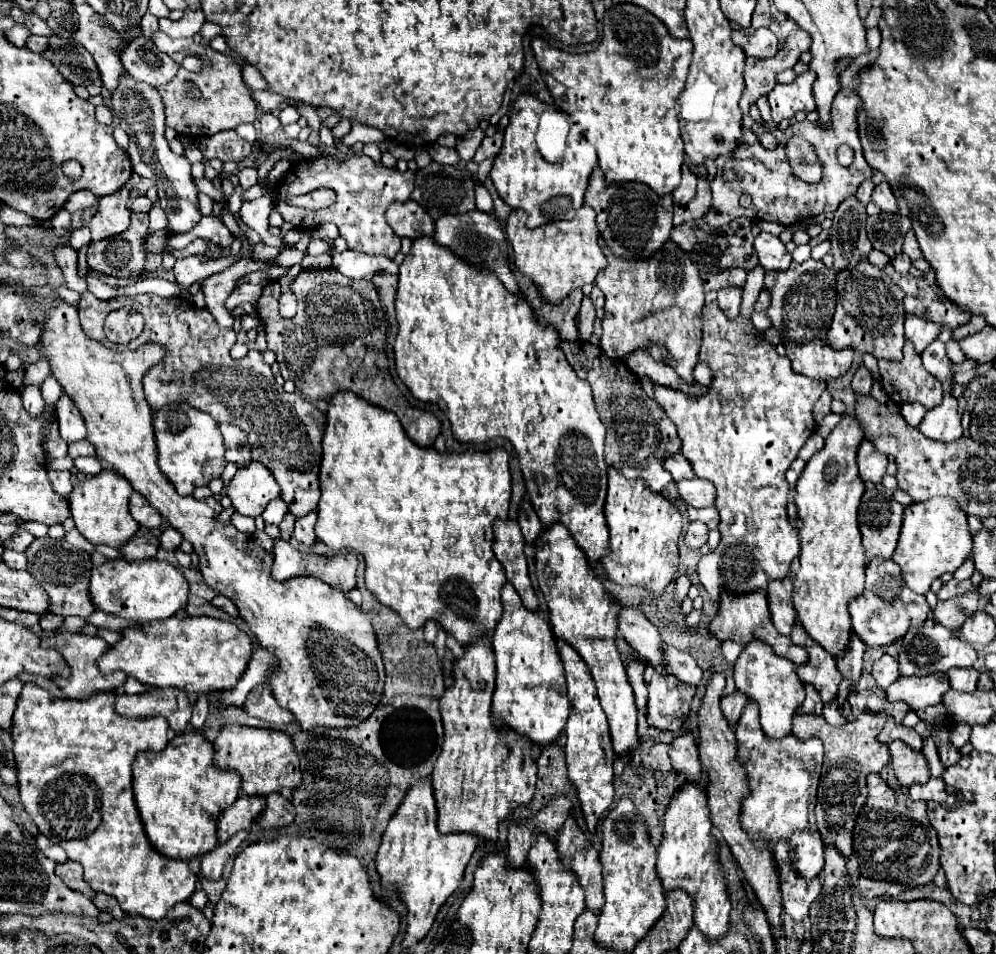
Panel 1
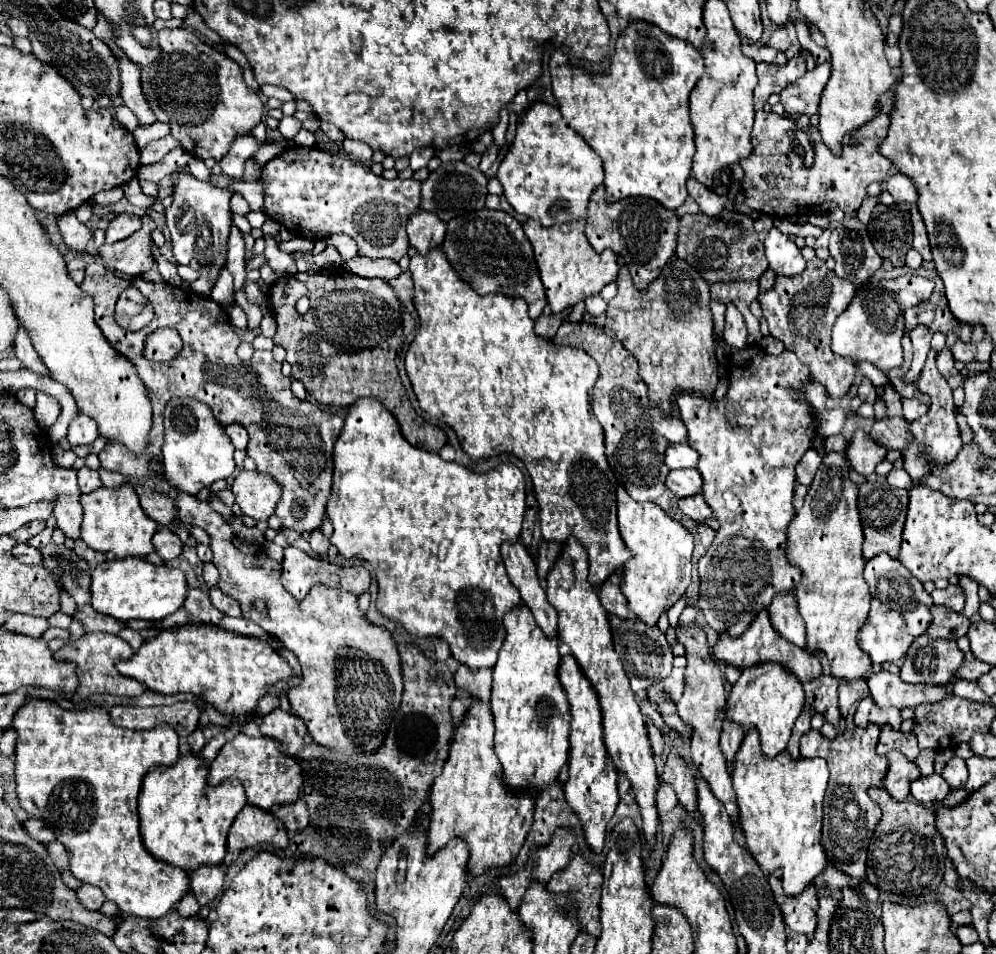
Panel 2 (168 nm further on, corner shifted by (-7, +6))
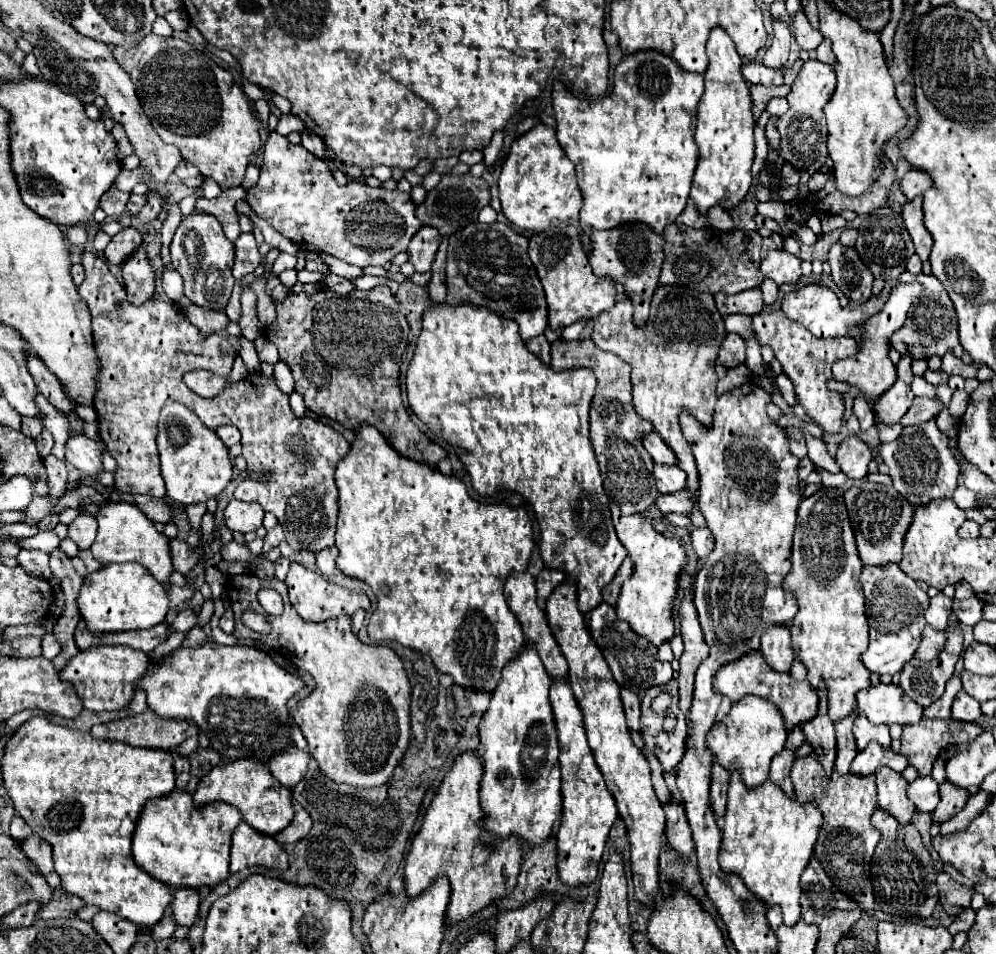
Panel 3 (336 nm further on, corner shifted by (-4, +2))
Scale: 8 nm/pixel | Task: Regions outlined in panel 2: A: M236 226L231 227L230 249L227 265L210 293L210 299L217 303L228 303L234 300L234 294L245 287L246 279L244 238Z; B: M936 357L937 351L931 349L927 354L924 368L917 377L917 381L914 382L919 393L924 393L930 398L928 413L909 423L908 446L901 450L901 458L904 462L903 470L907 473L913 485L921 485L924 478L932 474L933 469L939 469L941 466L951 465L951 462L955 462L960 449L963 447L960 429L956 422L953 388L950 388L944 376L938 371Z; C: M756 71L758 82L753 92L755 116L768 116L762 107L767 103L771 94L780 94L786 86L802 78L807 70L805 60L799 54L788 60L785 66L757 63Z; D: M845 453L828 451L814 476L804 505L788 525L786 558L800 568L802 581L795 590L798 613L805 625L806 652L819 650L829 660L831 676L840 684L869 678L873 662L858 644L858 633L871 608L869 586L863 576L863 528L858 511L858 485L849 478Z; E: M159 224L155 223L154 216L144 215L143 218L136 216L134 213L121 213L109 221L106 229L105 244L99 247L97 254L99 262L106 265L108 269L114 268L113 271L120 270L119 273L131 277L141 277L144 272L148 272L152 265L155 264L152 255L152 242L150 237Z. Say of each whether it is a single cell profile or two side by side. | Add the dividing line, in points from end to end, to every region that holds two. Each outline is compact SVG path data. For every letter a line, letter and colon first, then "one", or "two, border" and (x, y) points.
A: two, border (225, 269), (232, 274), (232, 291), (234, 293)
B: one
C: one
D: one
E: two, border (141, 218), (141, 225), (135, 232), (114, 243), (105, 243)

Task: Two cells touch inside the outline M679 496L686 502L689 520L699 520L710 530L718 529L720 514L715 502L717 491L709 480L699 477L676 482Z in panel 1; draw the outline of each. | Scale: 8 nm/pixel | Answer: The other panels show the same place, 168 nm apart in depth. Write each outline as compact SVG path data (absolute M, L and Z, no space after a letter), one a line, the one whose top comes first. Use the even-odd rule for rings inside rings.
M695 477L677 481L676 485L679 496L686 502L687 507L700 509L715 506L717 491L709 480Z
M716 506L707 508L692 508L687 507L687 516L689 520L699 520L710 530L718 529L720 523L720 514Z

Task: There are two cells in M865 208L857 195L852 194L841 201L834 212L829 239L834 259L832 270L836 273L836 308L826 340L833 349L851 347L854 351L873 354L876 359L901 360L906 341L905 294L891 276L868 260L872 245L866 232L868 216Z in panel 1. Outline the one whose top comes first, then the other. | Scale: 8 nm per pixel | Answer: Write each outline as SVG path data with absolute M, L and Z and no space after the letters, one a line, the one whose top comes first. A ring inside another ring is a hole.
M856 194L841 201L830 229L832 265L834 273L853 268L860 260L870 256L872 245L866 232L868 219L865 205Z
M868 257L853 268L836 273L836 308L826 340L833 349L851 347L854 351L873 354L876 359L901 360L906 341L901 287L882 268L869 262Z

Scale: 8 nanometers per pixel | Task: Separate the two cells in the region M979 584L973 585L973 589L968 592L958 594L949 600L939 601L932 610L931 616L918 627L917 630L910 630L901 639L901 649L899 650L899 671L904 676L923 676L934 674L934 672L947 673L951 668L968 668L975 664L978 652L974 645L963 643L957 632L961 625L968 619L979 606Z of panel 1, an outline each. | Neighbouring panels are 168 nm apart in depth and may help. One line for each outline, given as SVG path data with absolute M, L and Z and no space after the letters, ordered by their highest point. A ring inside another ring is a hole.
M979 584L973 585L968 592L958 594L949 600L939 601L932 610L931 616L948 628L950 632L957 634L961 625L968 619L979 606Z
M933 616L927 617L917 630L905 633L905 637L901 640L898 662L900 674L904 676L923 676L934 672L947 673L954 667L972 667L978 657L974 645L963 643L957 634L950 632Z

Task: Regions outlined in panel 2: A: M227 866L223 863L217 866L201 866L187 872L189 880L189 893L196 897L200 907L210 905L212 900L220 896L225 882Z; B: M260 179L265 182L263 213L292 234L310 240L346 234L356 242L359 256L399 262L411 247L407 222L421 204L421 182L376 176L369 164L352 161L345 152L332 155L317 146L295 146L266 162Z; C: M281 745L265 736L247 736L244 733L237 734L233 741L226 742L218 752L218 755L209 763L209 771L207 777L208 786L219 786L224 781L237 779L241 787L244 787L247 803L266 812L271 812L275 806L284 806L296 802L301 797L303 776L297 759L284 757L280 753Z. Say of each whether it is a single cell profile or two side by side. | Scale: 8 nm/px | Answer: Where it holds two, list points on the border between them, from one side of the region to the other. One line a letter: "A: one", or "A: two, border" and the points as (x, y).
A: one
B: one
C: one

